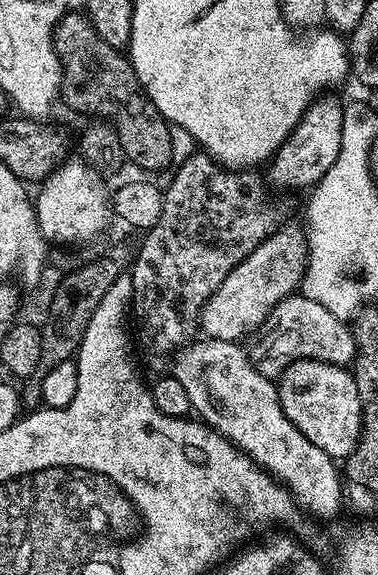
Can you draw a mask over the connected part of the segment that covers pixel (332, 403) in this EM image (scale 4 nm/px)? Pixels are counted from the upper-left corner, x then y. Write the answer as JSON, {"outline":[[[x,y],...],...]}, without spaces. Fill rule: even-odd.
{"outline":[[[298,359],[282,370],[276,380],[280,405],[319,449],[324,449],[335,461],[344,461],[356,449],[362,432],[362,406],[353,374],[346,367],[337,367],[319,359]]]}

